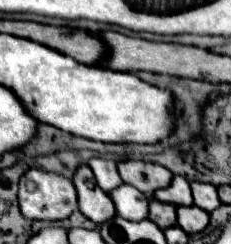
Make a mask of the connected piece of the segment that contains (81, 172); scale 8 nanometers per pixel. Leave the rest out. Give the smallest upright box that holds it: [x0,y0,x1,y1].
[73,166,117,226]

